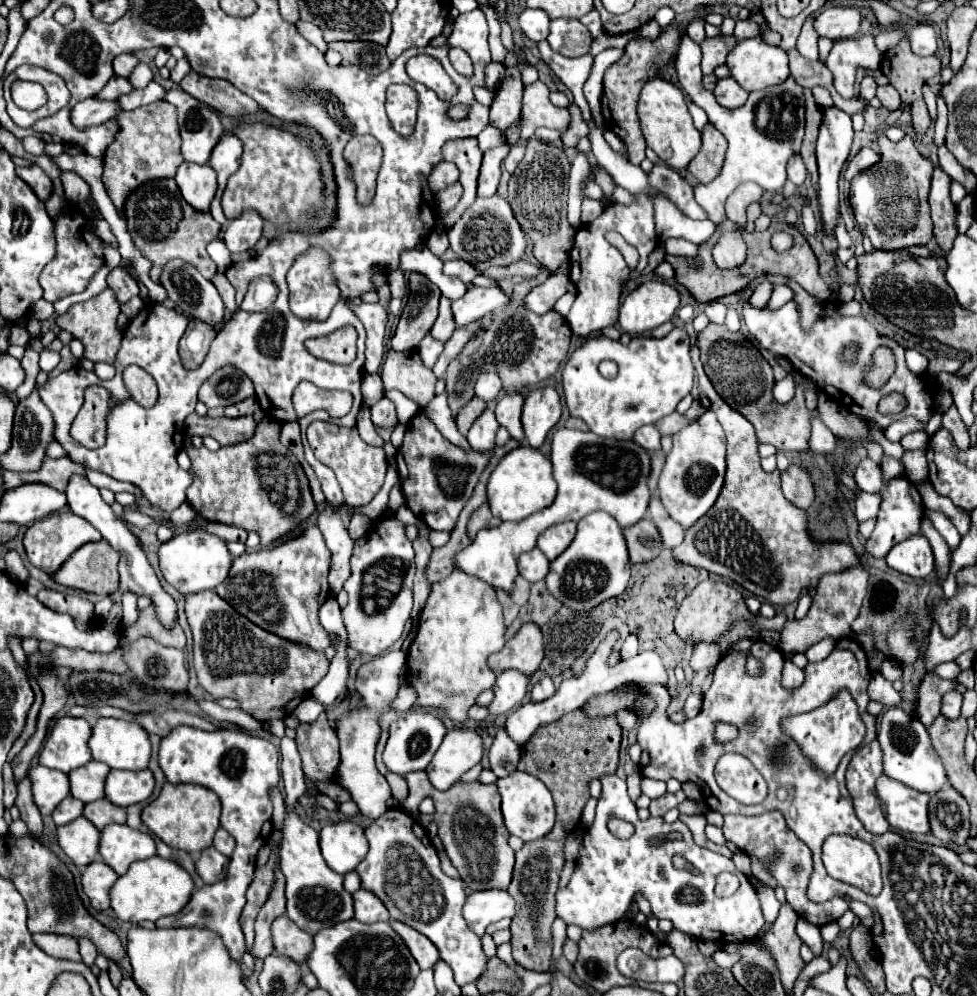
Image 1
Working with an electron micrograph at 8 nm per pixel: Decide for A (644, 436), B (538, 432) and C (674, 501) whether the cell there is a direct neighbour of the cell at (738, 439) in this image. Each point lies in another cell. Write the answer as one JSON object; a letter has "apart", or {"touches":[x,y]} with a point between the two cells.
{"A":"apart","B":"apart","C":{"touches":[725,466]}}

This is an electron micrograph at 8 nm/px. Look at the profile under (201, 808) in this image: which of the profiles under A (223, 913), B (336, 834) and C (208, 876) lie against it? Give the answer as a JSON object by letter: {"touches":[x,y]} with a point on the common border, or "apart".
{"A":{"touches":[204,787]},"B":"apart","C":{"touches":[204,849]}}

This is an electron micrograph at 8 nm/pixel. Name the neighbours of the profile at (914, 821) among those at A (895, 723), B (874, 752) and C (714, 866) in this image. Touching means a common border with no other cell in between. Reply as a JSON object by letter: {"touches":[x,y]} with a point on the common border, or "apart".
{"A":{"touches":[906,784]},"B":{"touches":[879,802]},"C":"apart"}

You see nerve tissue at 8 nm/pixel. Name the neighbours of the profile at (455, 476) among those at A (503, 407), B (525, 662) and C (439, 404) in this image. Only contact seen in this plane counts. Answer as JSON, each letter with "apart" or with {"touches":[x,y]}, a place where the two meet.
{"A":{"touches":[506,431]},"B":"apart","C":{"touches":[441,433]}}

